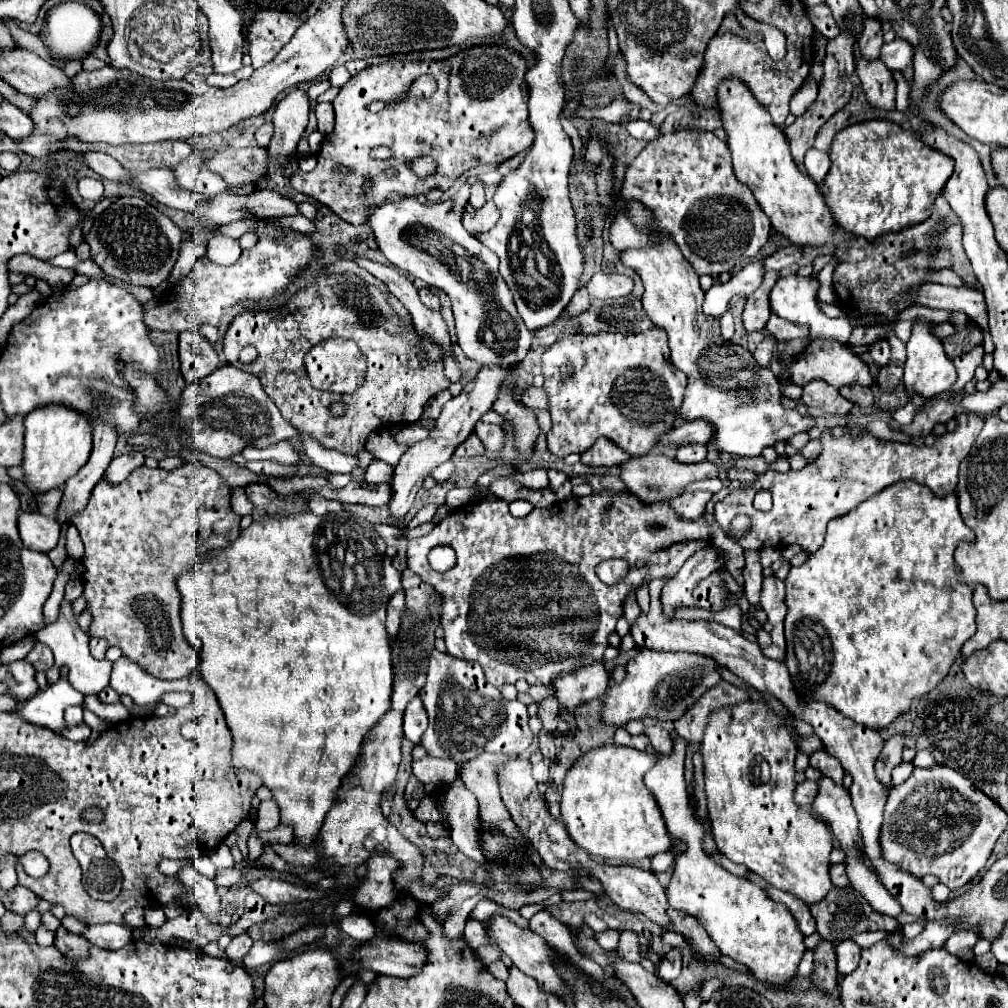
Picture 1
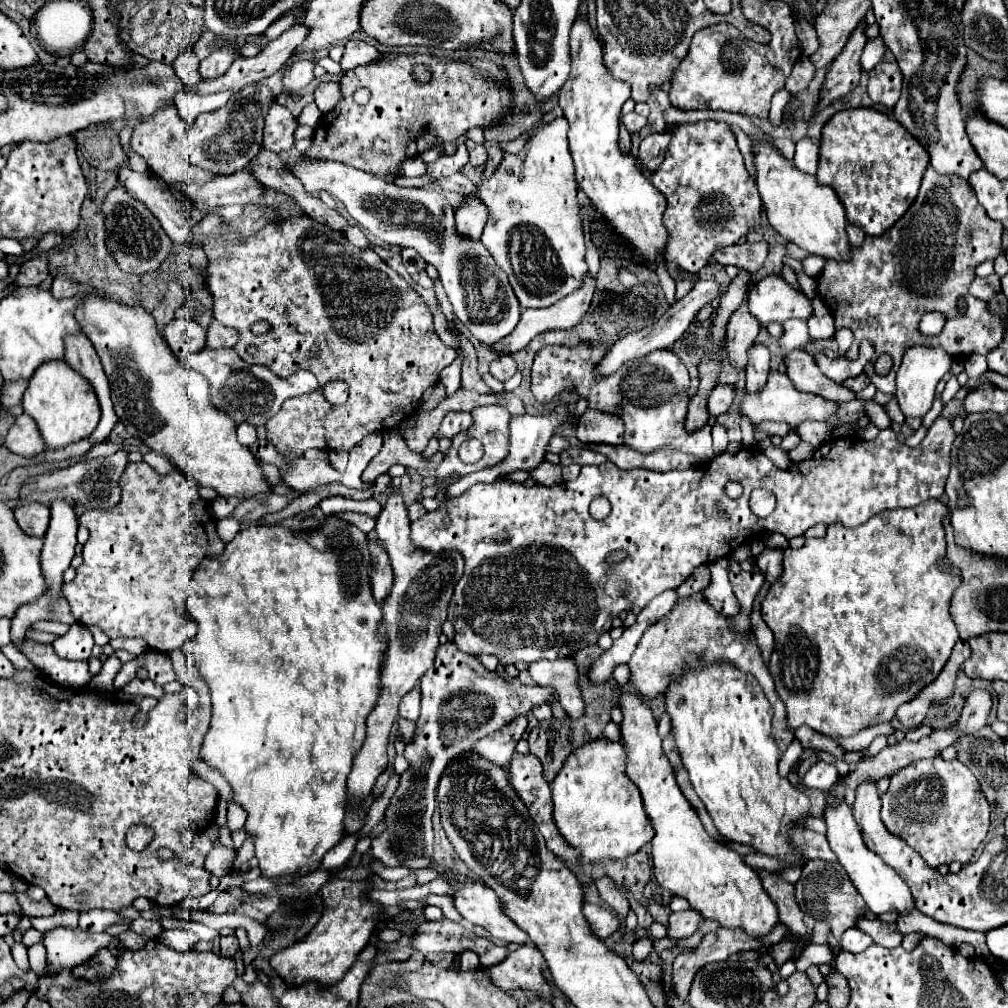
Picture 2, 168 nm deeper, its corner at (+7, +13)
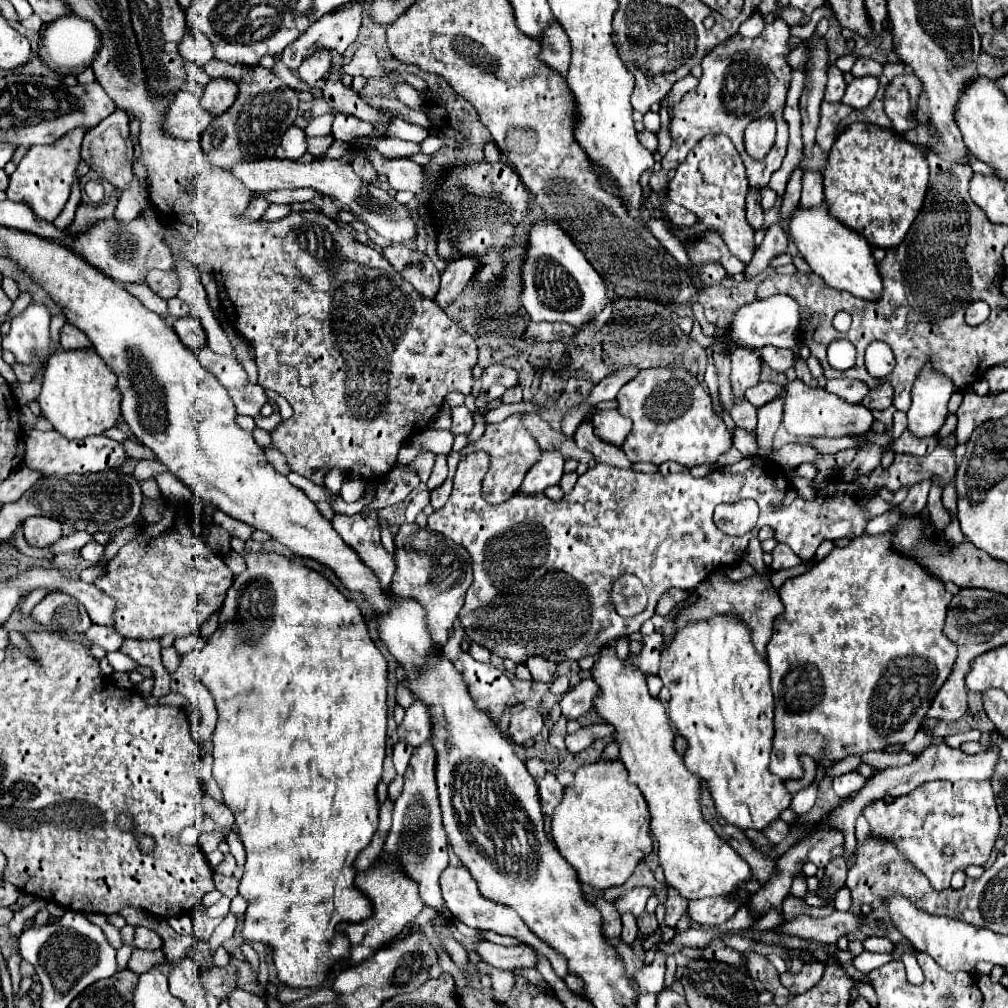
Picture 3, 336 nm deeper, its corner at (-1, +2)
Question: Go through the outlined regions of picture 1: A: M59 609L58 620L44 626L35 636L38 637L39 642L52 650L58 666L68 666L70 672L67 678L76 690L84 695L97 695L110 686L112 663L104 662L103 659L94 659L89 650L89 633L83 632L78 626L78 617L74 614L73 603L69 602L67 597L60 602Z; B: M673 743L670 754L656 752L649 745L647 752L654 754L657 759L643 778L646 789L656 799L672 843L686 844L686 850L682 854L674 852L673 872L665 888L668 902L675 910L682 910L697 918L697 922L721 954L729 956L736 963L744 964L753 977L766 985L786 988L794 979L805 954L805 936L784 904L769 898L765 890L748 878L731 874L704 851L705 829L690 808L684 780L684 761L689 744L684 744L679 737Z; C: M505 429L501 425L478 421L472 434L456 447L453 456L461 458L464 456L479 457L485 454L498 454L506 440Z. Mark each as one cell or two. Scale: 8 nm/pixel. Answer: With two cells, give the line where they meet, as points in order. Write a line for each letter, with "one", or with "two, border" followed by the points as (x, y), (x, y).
A: one
B: one
C: two, border (473, 430), (481, 442), (486, 453)

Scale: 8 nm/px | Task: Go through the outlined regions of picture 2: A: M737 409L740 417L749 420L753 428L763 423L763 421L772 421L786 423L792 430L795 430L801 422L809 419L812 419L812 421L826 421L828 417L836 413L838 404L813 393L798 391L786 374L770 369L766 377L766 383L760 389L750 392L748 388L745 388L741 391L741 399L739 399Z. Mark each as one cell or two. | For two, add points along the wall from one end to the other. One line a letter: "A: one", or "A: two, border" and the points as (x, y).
A: one

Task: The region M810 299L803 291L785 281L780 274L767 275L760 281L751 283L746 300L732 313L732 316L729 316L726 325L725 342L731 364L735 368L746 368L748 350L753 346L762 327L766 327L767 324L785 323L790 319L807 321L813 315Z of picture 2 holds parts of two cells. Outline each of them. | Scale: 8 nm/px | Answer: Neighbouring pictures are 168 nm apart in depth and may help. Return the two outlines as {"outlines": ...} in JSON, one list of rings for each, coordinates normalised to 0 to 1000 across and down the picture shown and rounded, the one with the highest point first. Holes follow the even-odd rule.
{"outlines":[[[[774,272],[761,273],[745,281],[740,294],[743,310],[757,324],[784,316],[801,318],[807,313],[804,297]]],[[[741,298],[723,313],[719,339],[725,361],[729,365],[740,365],[742,347],[747,343],[756,324],[751,314],[743,310]]]]}

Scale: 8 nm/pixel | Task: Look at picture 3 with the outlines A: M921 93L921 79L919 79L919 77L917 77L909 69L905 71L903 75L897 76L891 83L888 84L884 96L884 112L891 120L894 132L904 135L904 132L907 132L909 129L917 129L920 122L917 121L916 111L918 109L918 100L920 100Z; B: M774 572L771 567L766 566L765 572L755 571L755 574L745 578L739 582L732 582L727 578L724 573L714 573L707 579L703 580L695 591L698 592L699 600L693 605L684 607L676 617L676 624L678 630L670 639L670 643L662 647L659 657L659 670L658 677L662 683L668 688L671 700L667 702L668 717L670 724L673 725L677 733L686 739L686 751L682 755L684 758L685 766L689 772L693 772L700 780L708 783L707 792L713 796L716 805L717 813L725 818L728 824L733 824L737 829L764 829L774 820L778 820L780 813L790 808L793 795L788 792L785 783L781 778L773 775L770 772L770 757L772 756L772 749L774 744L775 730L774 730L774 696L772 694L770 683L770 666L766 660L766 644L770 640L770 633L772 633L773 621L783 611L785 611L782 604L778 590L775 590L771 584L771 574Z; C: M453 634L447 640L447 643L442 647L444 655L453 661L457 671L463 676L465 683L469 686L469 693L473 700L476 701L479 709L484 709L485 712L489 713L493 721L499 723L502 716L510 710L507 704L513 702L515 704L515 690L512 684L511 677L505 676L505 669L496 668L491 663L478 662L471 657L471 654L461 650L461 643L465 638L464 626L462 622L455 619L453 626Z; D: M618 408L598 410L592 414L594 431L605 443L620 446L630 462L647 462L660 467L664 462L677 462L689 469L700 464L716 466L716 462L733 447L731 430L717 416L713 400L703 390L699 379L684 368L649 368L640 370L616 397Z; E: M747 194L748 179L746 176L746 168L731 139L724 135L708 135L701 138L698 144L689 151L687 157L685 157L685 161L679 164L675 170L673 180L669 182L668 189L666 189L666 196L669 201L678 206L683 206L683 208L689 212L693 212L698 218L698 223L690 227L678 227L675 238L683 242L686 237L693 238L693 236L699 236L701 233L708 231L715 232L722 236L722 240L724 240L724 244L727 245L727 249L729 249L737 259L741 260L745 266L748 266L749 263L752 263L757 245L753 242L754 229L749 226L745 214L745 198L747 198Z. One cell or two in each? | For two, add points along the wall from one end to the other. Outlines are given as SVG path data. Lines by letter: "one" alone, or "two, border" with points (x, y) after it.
A: one
B: two, border (678, 629), (694, 619), (722, 613), (735, 614), (752, 630), (752, 644), (765, 657)
C: one
D: two, border (615, 410), (632, 421), (631, 429), (621, 446)
E: one

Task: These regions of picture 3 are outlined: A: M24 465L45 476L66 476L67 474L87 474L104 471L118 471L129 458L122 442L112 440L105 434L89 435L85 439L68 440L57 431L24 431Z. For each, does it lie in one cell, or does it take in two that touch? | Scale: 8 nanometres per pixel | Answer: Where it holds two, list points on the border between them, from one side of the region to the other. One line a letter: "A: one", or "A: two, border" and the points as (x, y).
A: one

